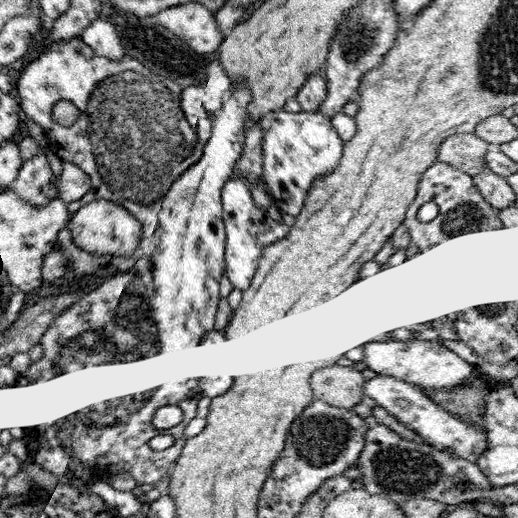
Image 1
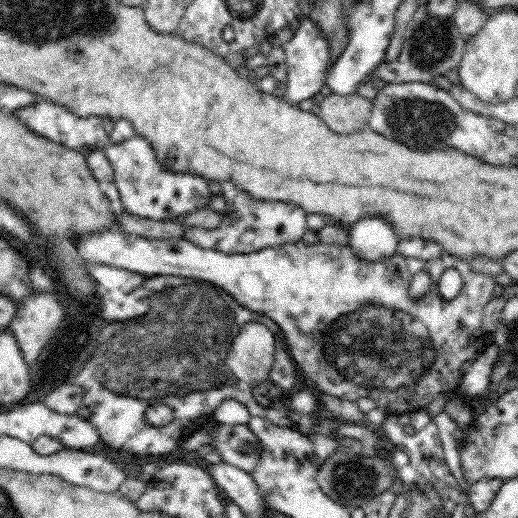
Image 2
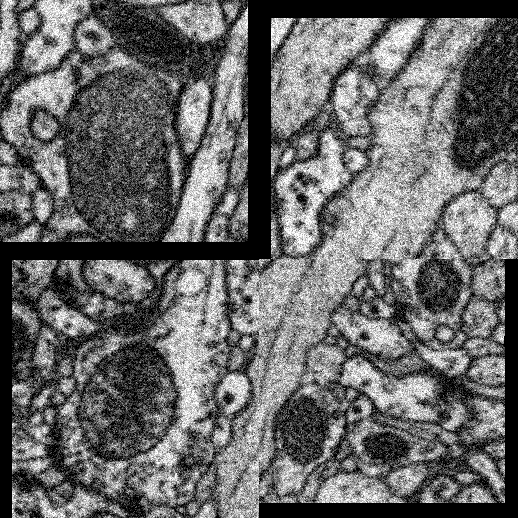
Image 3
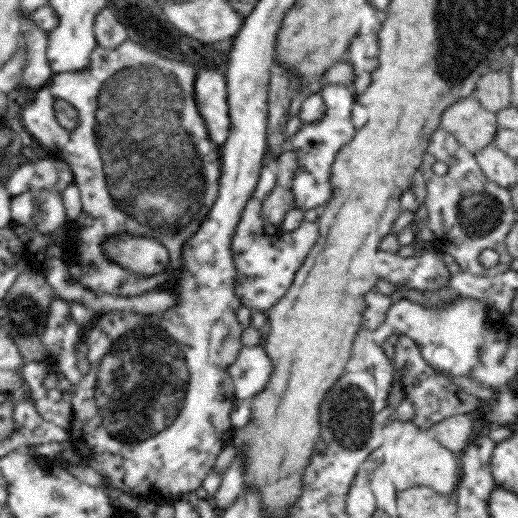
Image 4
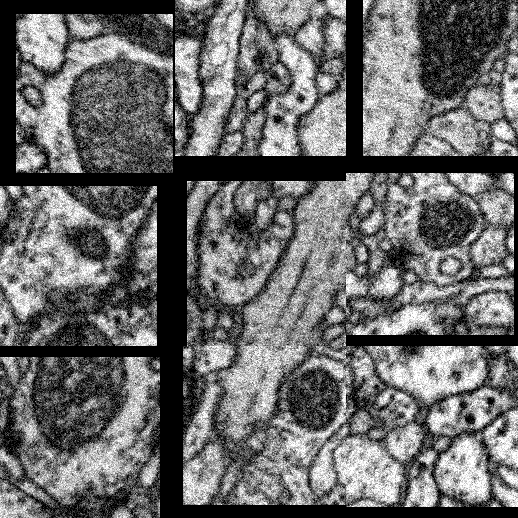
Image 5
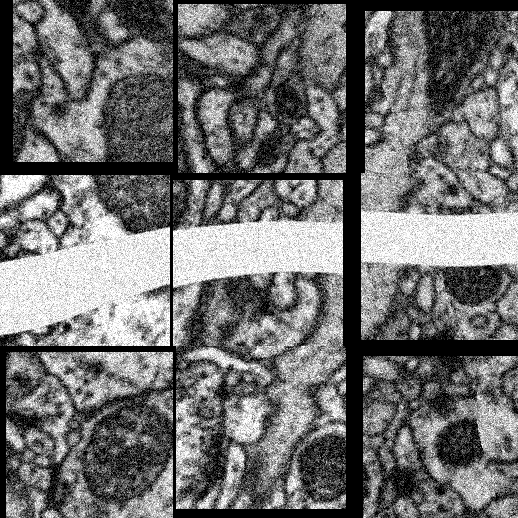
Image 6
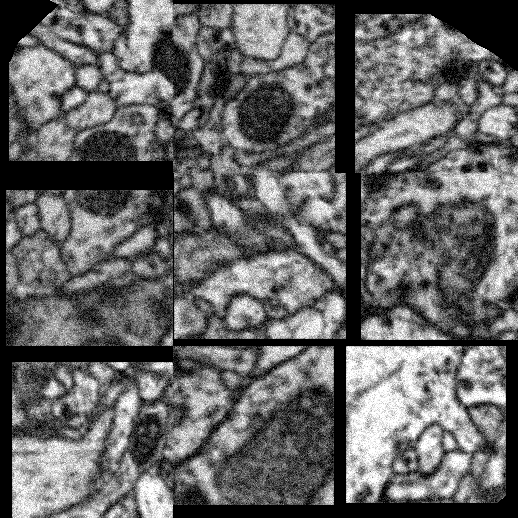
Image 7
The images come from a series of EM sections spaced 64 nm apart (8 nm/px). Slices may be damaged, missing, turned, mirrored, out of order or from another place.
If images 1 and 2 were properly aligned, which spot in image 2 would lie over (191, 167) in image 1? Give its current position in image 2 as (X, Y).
(223, 287)

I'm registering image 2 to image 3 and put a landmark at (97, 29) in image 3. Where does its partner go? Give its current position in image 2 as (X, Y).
(50, 396)

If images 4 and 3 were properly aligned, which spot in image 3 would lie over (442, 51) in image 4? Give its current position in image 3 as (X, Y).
(456, 139)

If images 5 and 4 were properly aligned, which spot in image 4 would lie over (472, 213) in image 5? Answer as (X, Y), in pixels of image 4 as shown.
(503, 204)

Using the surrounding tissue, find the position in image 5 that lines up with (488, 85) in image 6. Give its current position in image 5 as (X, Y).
(491, 80)

